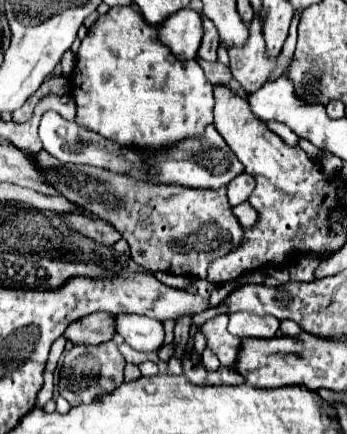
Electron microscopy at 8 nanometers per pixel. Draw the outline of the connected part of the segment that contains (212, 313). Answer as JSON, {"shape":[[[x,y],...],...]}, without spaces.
{"shape":[[[226,306],[211,308],[206,312],[194,315],[192,322],[198,326],[221,314],[228,314],[228,308]]]}

